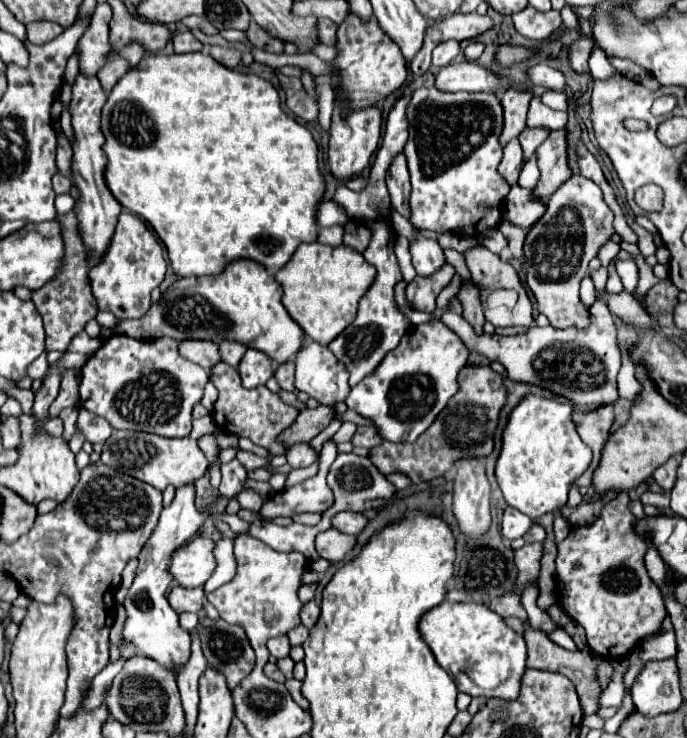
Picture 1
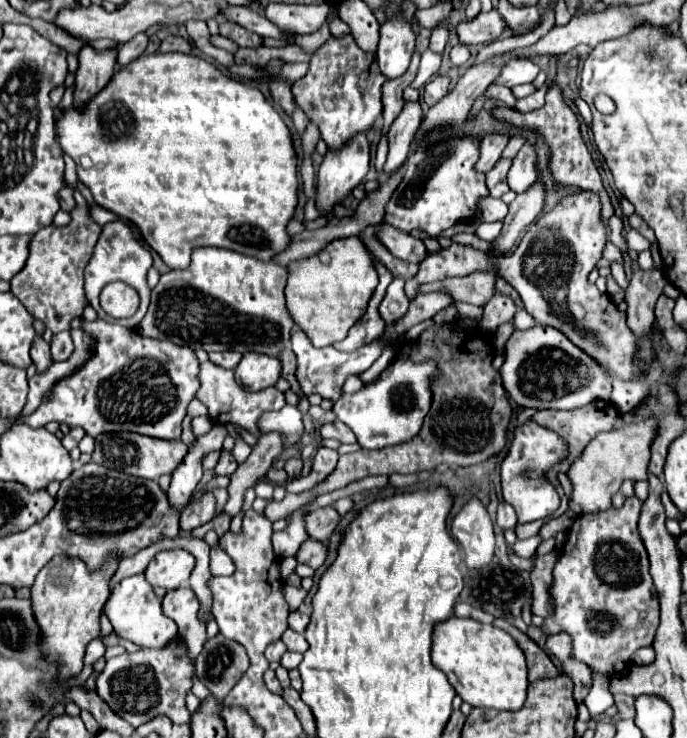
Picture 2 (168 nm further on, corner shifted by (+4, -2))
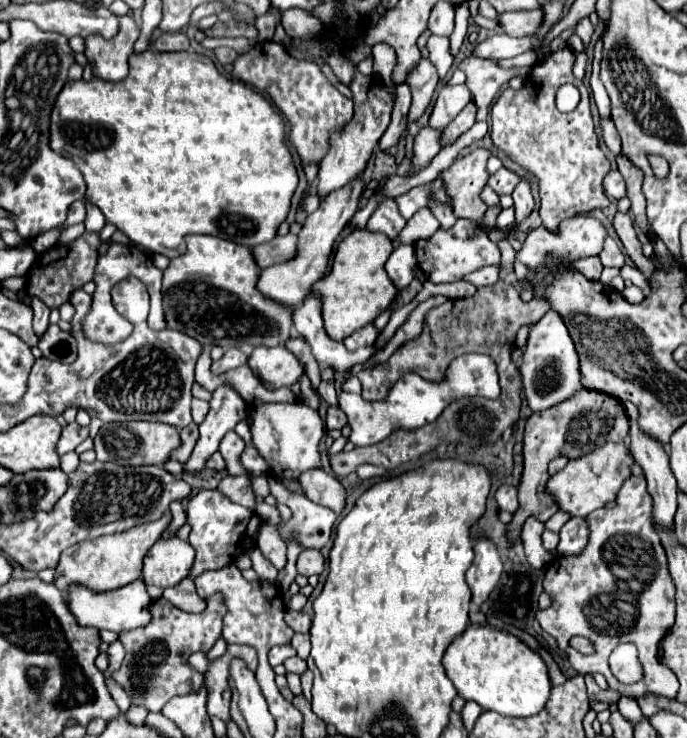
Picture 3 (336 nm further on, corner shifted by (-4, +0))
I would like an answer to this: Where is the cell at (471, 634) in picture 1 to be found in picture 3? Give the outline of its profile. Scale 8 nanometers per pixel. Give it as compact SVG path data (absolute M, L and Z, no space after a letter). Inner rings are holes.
M470 625L450 643L442 665L458 697L476 701L484 711L490 709L508 717L532 717L544 709L550 697L552 681L544 659L514 635L488 625Z

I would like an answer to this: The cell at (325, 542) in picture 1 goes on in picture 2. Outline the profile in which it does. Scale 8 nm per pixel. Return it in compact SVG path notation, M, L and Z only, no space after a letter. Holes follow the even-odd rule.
M308 539L302 543L302 549L298 551L298 563L306 563L310 565L312 569L318 569L324 561L326 561L326 555L328 555L328 547L316 539Z

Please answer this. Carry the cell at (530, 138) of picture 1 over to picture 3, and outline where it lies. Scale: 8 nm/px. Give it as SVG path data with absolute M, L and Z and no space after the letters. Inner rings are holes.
M520 181L520 185L512 193L514 209L516 209L516 223L522 223L534 209L534 197L530 193L530 185L526 181Z

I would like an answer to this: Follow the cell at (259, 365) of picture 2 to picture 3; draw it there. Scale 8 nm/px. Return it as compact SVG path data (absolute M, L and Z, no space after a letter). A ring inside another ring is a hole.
M256 347L248 363L272 387L290 387L304 375L304 365L286 347Z

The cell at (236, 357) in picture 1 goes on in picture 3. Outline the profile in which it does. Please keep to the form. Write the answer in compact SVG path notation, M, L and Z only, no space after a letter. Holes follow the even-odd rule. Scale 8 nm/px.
M234 347L234 349L228 349L220 361L212 363L212 371L214 371L214 375L222 375L222 373L226 373L226 371L230 371L230 369L240 367L240 365L246 363L246 361L248 361L246 353L242 353L240 349Z

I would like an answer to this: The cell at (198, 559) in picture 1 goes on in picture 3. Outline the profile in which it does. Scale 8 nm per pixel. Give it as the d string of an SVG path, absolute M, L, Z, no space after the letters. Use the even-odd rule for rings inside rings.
M178 537L158 539L144 557L142 579L146 585L156 587L174 587L184 577L188 577L190 563L194 561L194 549L188 541Z

